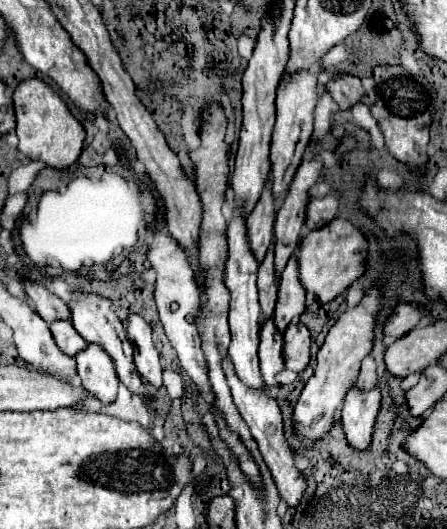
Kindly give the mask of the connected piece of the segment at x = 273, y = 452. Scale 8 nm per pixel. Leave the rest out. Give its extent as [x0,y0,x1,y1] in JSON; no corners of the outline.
[223,356,307,508]

